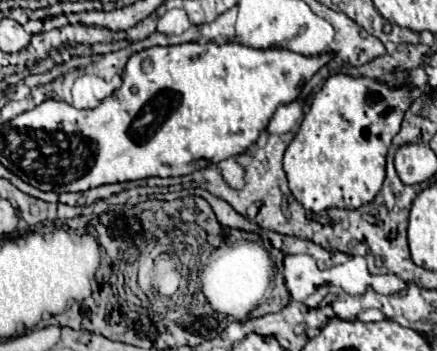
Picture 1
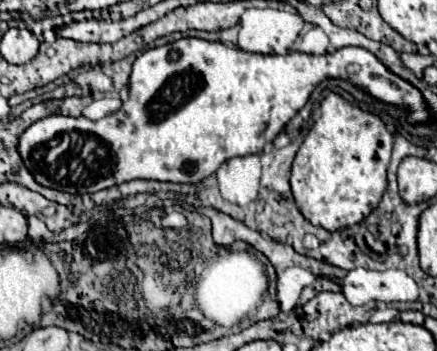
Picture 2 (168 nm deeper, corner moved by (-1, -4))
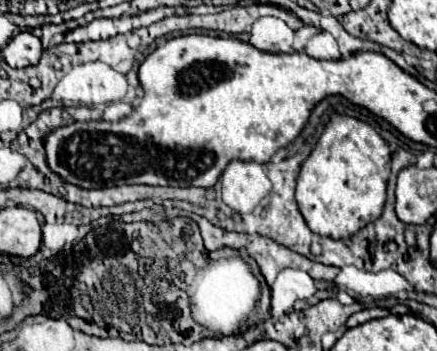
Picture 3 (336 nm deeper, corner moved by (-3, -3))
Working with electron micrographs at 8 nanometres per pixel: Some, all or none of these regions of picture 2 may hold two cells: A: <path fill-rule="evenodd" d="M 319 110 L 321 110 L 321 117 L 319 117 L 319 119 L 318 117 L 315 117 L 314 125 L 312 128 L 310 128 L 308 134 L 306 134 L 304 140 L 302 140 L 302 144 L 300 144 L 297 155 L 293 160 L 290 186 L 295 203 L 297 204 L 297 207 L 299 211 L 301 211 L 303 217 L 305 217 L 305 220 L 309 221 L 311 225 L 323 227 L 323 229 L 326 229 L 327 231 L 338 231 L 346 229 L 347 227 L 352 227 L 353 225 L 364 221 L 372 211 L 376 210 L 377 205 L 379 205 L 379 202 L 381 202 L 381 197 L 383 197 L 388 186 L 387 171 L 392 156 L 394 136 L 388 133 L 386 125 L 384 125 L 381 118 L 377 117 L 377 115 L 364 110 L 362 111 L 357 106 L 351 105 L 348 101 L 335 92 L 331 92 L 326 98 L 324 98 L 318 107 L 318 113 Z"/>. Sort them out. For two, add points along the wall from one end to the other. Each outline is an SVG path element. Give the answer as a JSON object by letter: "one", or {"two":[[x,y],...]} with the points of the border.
{"A":"one"}

